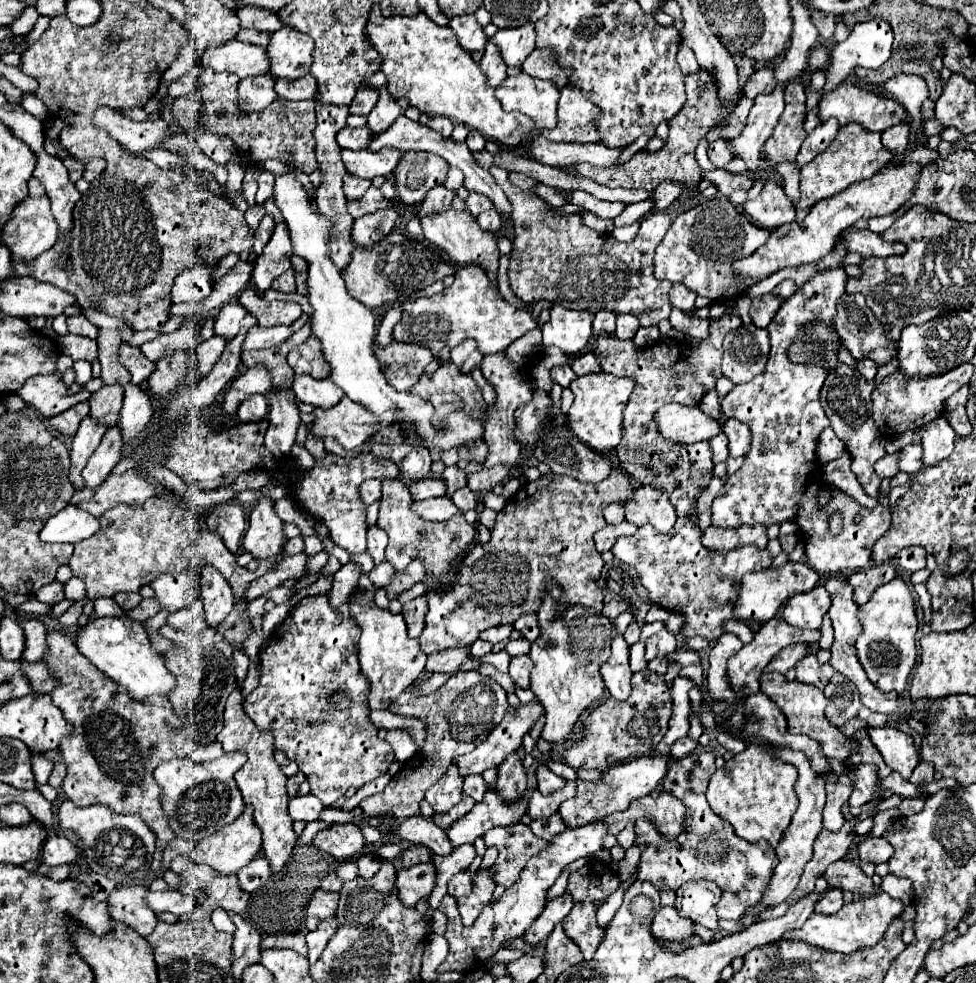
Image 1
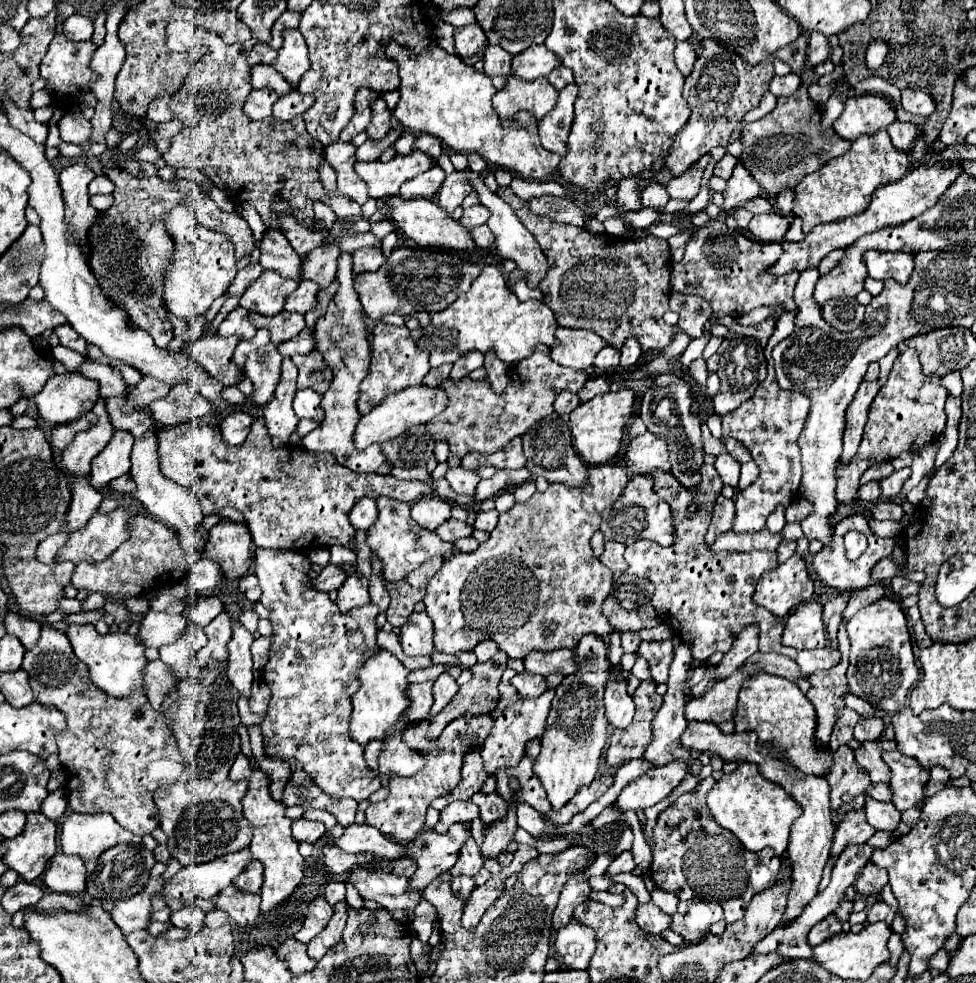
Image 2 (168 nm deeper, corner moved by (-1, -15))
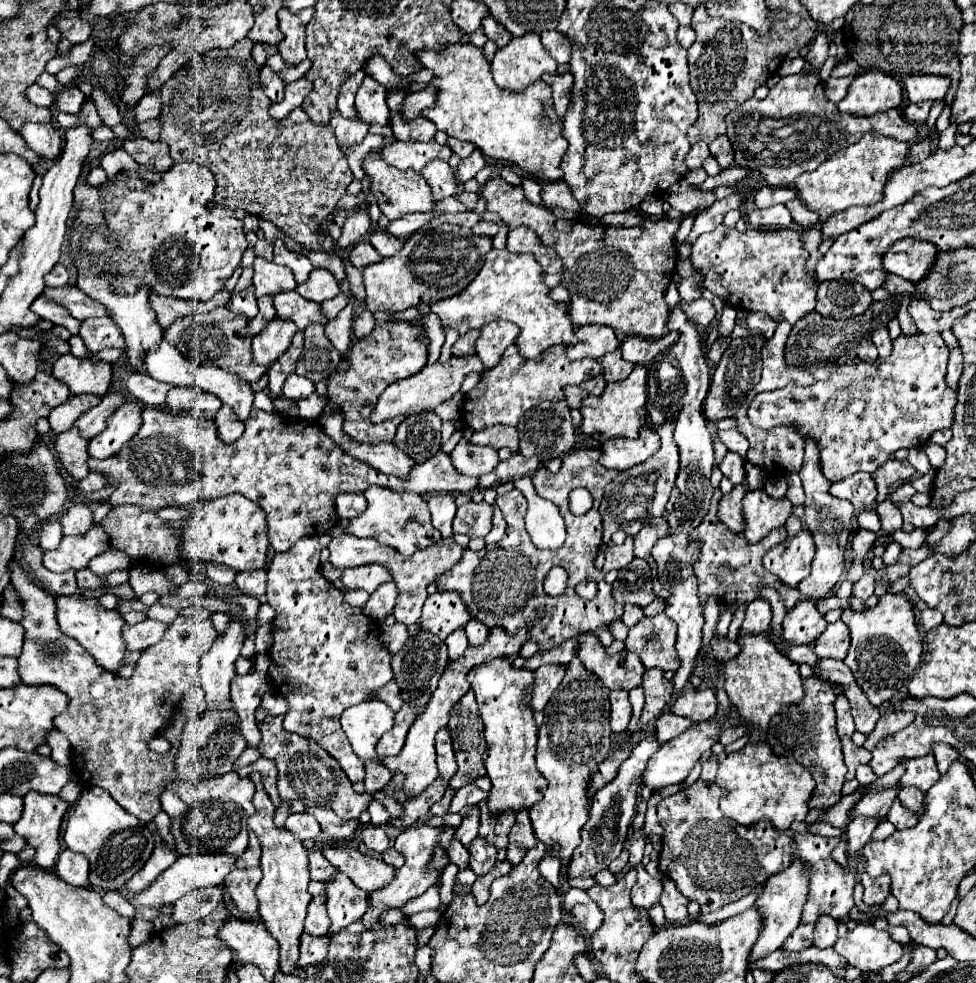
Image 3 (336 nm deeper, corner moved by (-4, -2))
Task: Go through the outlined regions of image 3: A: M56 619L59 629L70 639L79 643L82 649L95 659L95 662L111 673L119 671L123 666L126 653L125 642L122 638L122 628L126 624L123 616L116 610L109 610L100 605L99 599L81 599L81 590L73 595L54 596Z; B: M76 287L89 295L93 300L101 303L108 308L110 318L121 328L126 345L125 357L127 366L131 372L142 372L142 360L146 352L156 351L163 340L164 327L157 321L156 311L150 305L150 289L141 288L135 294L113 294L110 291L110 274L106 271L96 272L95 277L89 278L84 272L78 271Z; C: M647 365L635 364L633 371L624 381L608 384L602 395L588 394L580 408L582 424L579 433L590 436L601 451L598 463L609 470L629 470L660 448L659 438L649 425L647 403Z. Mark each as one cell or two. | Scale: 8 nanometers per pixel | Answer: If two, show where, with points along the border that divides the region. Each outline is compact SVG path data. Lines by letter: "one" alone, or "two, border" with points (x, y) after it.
A: one
B: one
C: two, border (648, 424), (636, 438), (610, 437), (603, 435), (599, 431), (595, 431), (591, 436)

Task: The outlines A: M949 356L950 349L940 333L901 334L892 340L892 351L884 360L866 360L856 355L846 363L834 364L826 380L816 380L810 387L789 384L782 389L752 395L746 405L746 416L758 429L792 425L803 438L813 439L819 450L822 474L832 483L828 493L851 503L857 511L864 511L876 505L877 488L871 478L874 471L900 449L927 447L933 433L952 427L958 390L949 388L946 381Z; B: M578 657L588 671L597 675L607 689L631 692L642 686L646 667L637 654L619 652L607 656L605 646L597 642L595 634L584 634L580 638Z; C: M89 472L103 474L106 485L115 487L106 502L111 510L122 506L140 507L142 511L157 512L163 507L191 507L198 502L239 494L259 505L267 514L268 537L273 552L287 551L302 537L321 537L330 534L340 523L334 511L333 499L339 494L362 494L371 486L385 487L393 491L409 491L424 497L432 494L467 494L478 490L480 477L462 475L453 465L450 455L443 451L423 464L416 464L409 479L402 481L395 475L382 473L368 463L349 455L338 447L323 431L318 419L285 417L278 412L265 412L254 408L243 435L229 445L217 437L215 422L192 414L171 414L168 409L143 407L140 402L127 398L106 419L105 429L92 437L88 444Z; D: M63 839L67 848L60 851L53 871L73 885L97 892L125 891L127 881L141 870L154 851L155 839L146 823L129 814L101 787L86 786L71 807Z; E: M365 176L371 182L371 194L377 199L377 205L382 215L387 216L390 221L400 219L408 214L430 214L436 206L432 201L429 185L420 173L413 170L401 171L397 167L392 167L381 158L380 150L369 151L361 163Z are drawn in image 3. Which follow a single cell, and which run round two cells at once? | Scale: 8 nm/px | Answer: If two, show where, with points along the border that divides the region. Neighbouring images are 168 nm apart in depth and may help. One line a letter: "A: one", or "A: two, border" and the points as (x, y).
A: two, border (870, 474), (857, 471), (832, 483)
B: one
C: two, border (143, 407), (141, 409), (141, 423), (136, 433), (115, 454), (102, 459), (90, 458)
D: two, border (67, 848), (81, 853), (88, 861), (90, 887)
E: one

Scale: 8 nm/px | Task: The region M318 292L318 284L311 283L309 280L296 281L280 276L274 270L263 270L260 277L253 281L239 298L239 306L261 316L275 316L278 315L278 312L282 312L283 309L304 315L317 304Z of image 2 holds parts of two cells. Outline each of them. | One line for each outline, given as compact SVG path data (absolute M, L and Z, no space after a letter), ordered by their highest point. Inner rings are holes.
M263 270L260 277L253 281L246 289L246 292L239 298L239 306L249 312L258 313L261 316L275 316L283 310L283 299L294 292L298 281L280 276L274 270Z
M309 280L298 281L298 286L287 298L283 299L283 309L304 315L317 304L318 284Z

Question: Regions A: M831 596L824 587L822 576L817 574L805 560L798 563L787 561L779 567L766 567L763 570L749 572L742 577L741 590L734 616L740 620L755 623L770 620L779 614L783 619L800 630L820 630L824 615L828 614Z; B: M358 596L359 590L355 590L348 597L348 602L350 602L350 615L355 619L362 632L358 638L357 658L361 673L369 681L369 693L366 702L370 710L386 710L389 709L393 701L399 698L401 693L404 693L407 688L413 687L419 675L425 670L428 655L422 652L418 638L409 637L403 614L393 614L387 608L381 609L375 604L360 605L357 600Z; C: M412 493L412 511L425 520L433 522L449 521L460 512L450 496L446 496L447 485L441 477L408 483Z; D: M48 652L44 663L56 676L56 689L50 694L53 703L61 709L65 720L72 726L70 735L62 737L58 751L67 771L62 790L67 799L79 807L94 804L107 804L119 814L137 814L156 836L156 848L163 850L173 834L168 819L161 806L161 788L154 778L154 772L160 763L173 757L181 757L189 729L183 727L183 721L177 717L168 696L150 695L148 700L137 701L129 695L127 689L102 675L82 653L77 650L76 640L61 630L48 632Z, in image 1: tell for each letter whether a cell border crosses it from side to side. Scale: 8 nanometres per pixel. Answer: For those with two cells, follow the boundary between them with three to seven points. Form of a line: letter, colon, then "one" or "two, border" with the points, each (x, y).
A: two, border (822, 582), (810, 590), (794, 594), (782, 606), (780, 613)
B: one
C: two, border (445, 496), (435, 496), (412, 502)
D: one

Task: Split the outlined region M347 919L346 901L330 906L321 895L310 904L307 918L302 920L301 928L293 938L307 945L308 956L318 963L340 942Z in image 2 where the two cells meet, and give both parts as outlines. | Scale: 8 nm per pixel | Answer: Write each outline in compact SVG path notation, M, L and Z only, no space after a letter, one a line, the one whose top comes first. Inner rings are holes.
M321 895L310 904L307 918L302 920L301 928L294 933L293 938L308 945L309 940L312 940L326 928L326 924L333 914L333 906L326 902L324 895Z
M342 901L333 906L334 914L326 928L317 934L307 945L307 953L310 959L318 963L330 948L333 948L340 942L344 928L347 924L347 902Z

